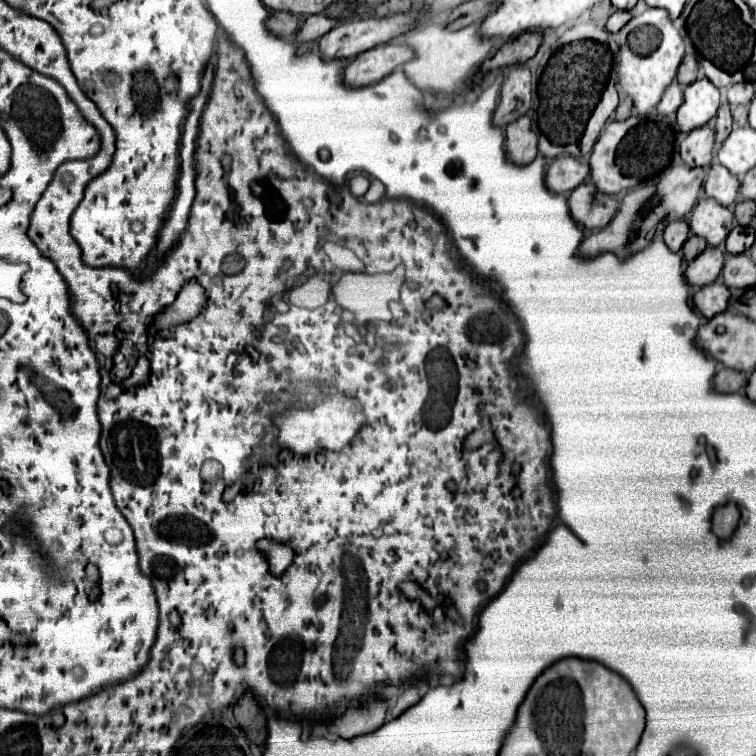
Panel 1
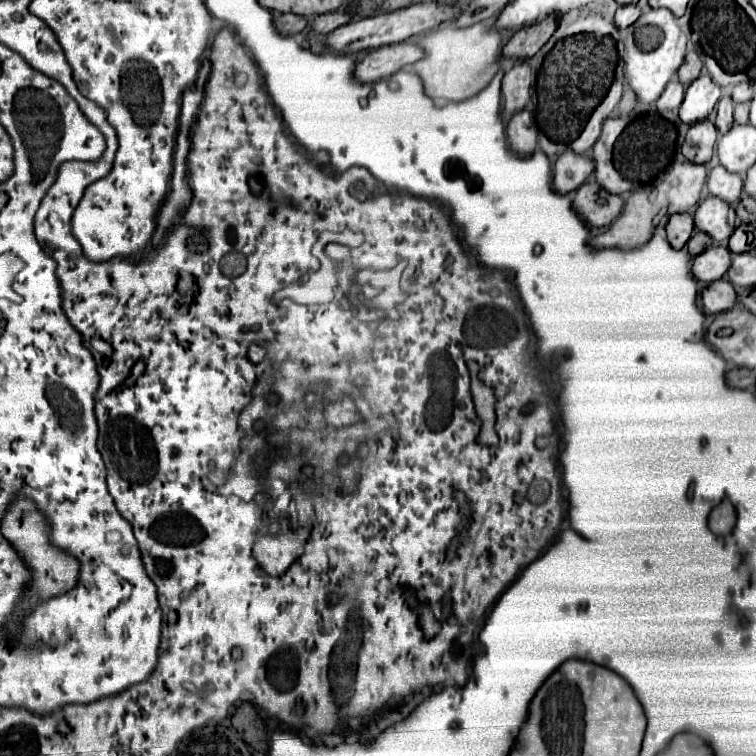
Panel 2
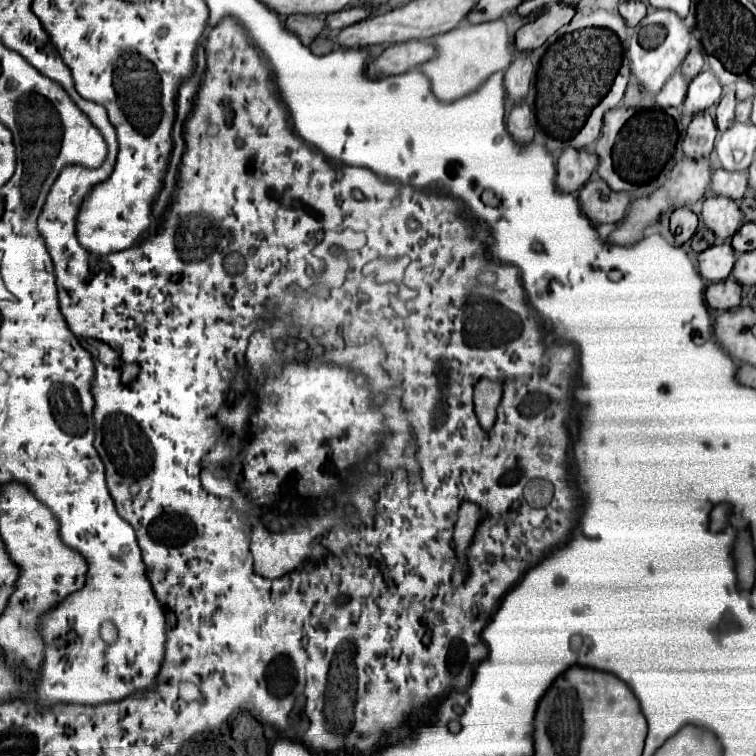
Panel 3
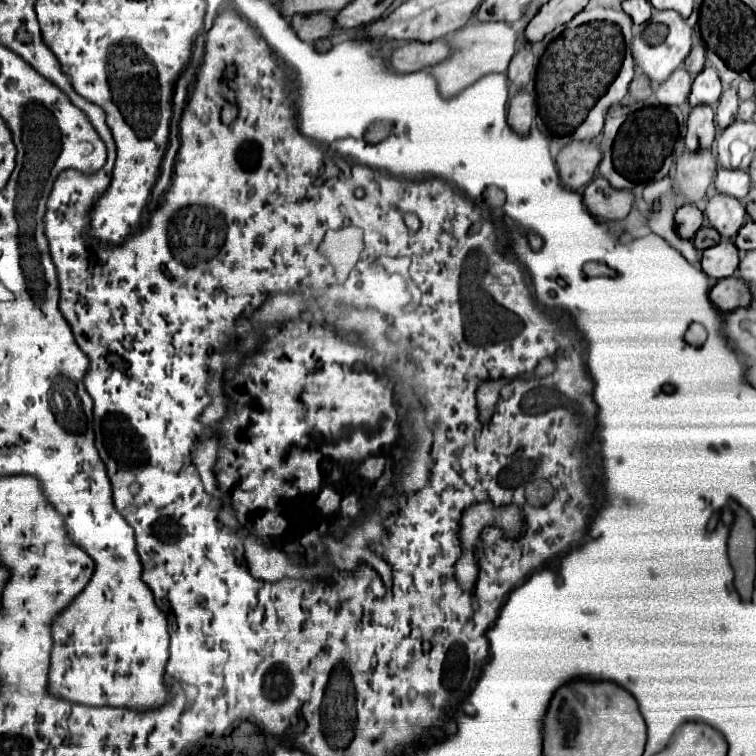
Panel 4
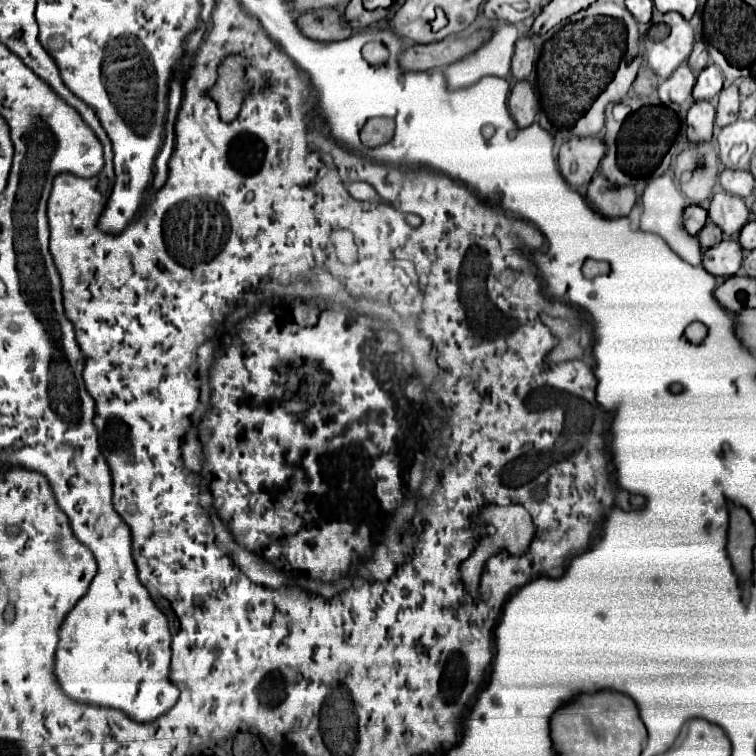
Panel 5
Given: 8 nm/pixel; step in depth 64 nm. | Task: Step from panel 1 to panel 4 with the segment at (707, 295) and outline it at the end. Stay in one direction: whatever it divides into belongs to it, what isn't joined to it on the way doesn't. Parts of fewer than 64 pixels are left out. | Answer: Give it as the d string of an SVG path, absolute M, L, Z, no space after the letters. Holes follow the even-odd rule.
M730 276L730 278L724 278L720 280L712 292L710 292L710 300L714 302L714 306L718 306L722 312L732 312L740 306L748 306L752 302L752 294L750 294L750 286L736 278L736 276ZM744 296L746 296L746 304L744 304Z

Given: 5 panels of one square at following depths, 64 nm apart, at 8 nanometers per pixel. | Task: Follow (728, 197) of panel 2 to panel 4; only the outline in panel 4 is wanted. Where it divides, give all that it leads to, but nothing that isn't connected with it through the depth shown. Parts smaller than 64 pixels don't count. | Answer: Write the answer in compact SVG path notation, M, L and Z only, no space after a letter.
M726 168L718 170L718 176L716 176L718 192L728 194L728 196L736 196L738 200L742 200L742 198L746 198L750 186L752 186L752 182L750 182L748 172L726 170Z

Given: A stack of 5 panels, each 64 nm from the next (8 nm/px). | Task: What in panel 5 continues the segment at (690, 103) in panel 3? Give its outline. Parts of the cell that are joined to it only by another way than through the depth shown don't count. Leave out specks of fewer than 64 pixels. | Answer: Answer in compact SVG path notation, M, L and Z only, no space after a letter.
M706 66L700 76L698 82L694 86L694 98L696 100L712 100L718 96L718 92L722 90L722 82L724 76L716 66Z

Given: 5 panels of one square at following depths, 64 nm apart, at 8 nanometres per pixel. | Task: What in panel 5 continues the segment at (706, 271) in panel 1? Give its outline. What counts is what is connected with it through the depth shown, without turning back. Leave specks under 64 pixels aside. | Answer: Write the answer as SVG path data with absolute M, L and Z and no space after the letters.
M726 238L718 246L712 246L712 248L704 250L702 264L714 276L728 278L728 276L736 274L740 270L740 264L742 264L740 242L732 240L732 238Z

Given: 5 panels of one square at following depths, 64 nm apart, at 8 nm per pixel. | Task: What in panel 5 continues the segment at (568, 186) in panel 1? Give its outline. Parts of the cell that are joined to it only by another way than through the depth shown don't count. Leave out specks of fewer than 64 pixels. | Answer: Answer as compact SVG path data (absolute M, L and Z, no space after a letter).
M574 136L572 140L564 142L558 156L560 172L564 180L574 188L588 184L600 164L598 152L602 160L606 148L604 148L604 140L598 136L580 136L580 138Z

